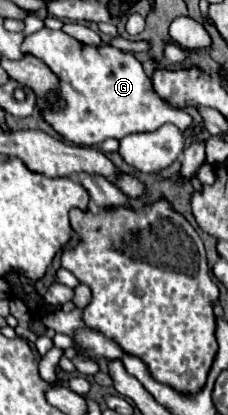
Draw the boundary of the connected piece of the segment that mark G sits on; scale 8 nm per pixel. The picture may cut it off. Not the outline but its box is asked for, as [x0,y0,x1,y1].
[22,28,192,146]

